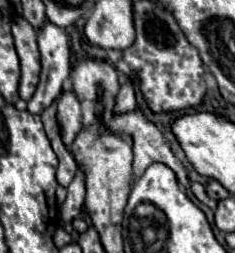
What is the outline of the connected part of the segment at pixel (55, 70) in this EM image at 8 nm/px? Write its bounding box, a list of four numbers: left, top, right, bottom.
[28,21,70,115]

